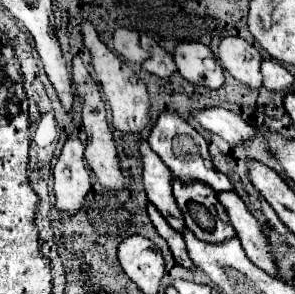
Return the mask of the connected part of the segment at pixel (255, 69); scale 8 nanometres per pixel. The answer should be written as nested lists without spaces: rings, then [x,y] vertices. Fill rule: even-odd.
[[[223,37],[219,43],[219,61],[225,71],[229,71],[237,81],[249,85],[251,89],[261,87],[261,55],[241,37]]]

